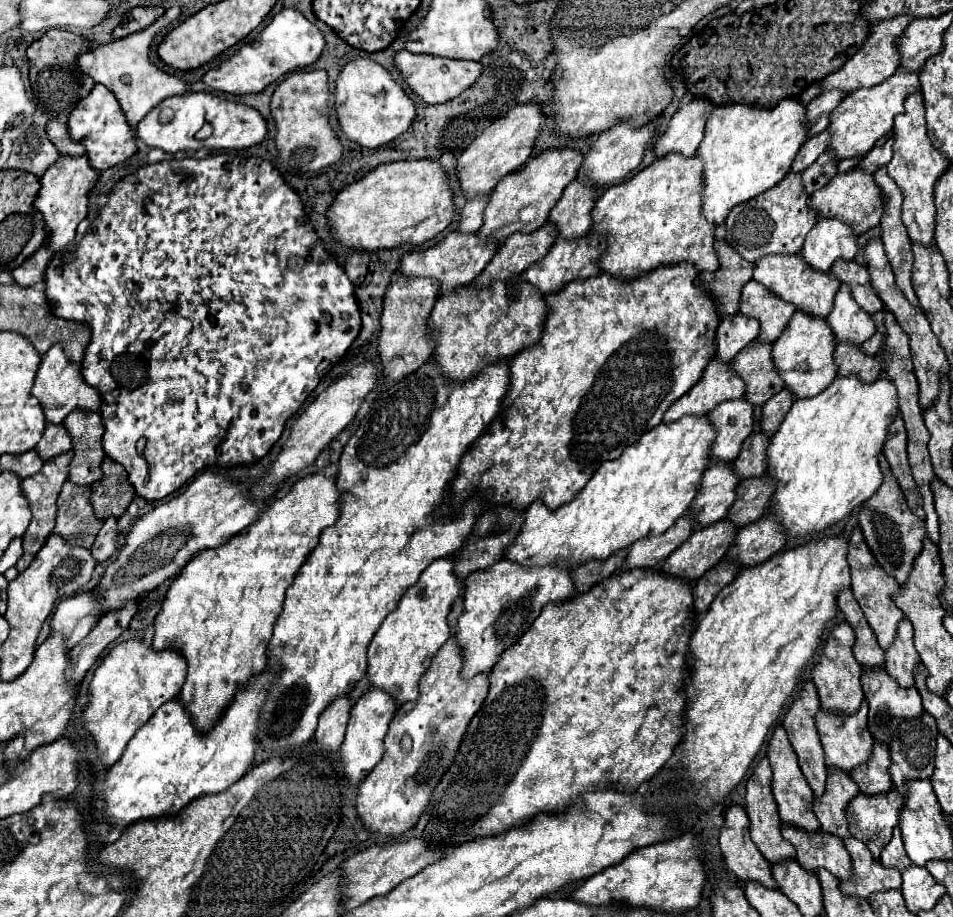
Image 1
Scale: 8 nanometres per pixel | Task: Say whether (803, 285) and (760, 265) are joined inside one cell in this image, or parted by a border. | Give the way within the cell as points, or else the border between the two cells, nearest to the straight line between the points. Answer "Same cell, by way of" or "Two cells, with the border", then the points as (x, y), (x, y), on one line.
Same cell, by way of (797, 279)

